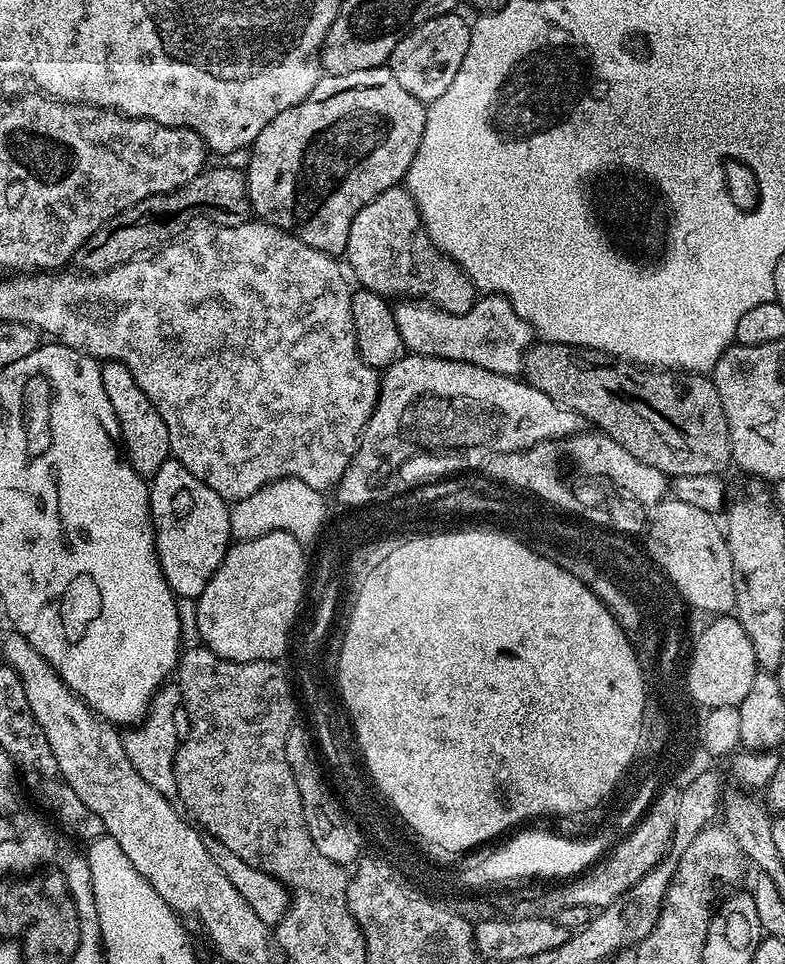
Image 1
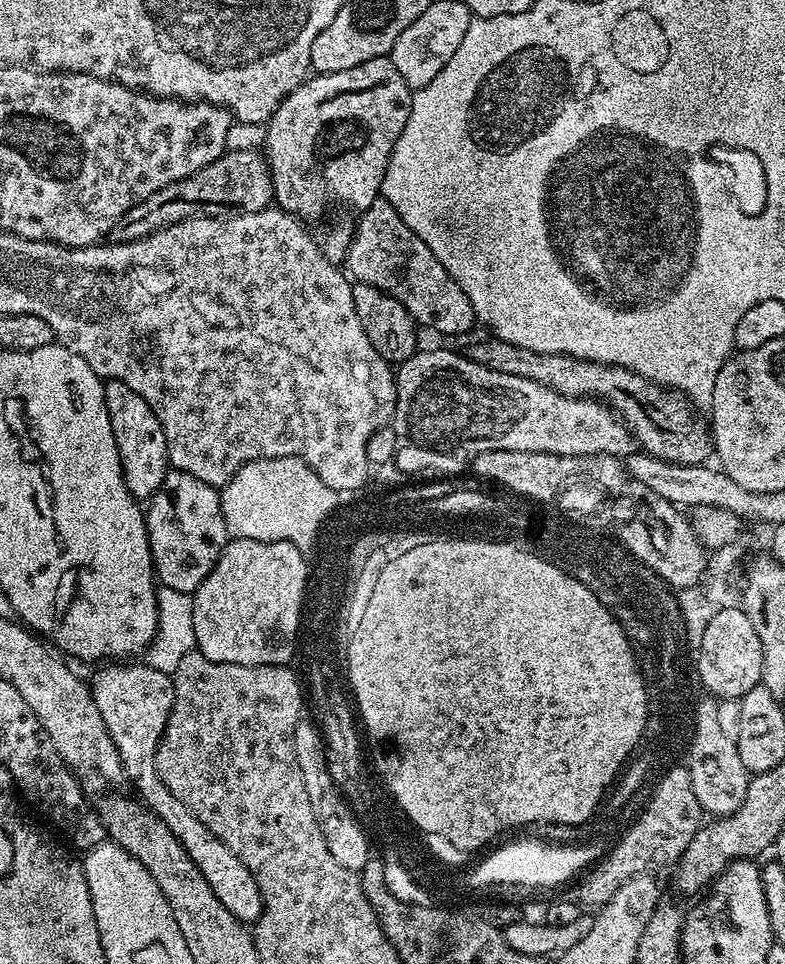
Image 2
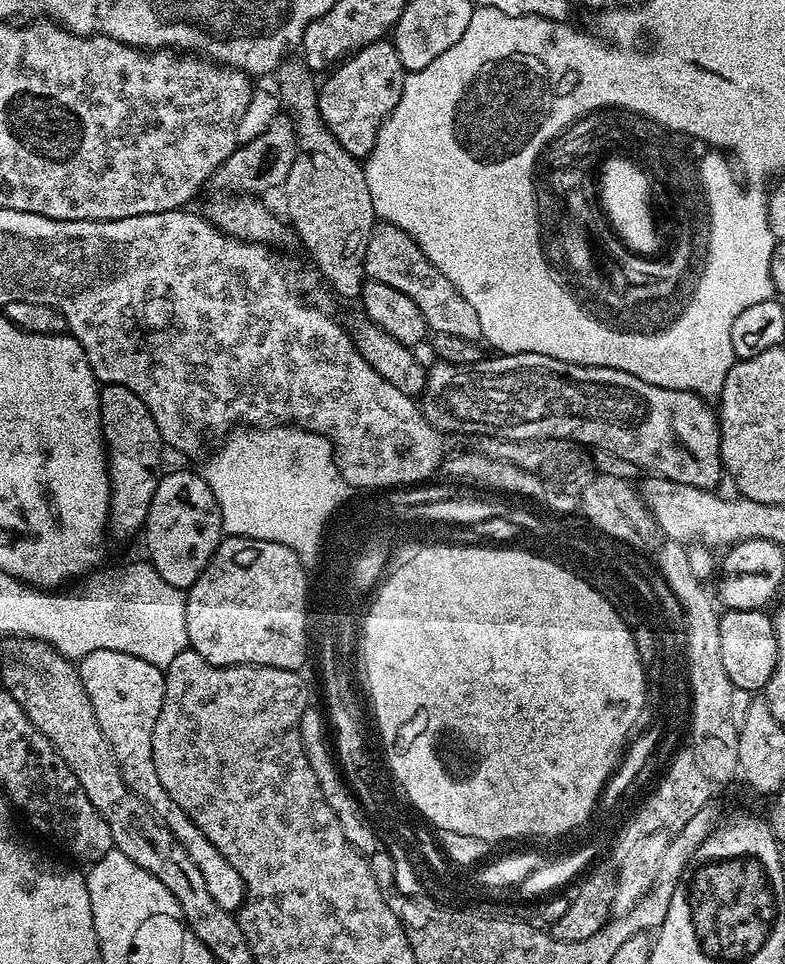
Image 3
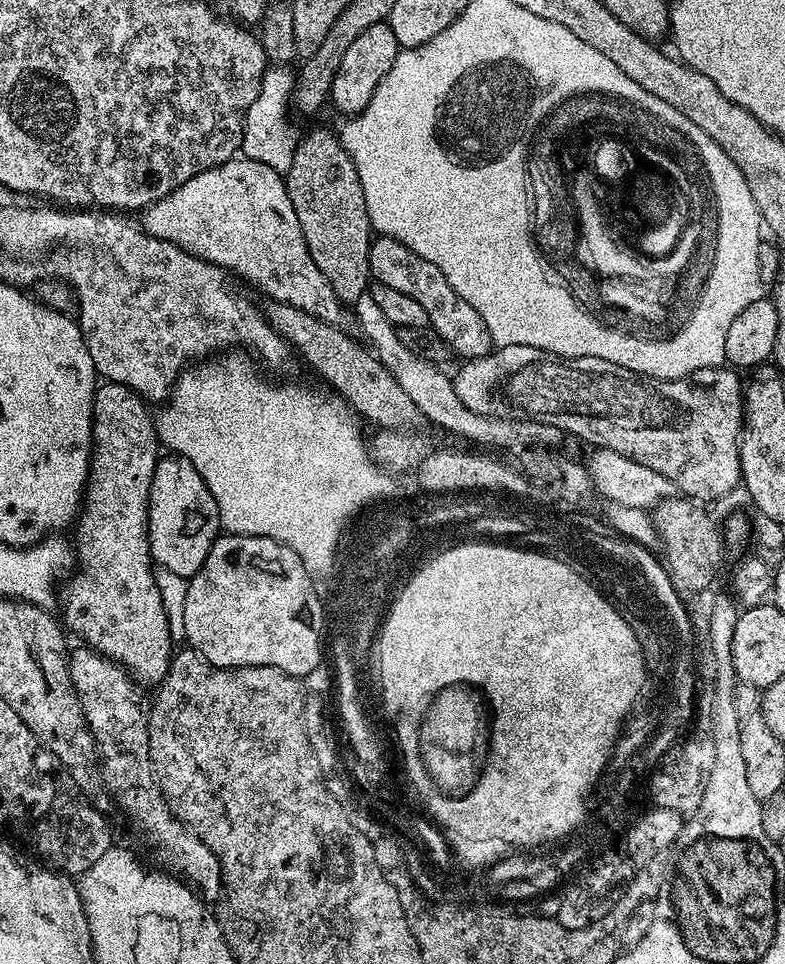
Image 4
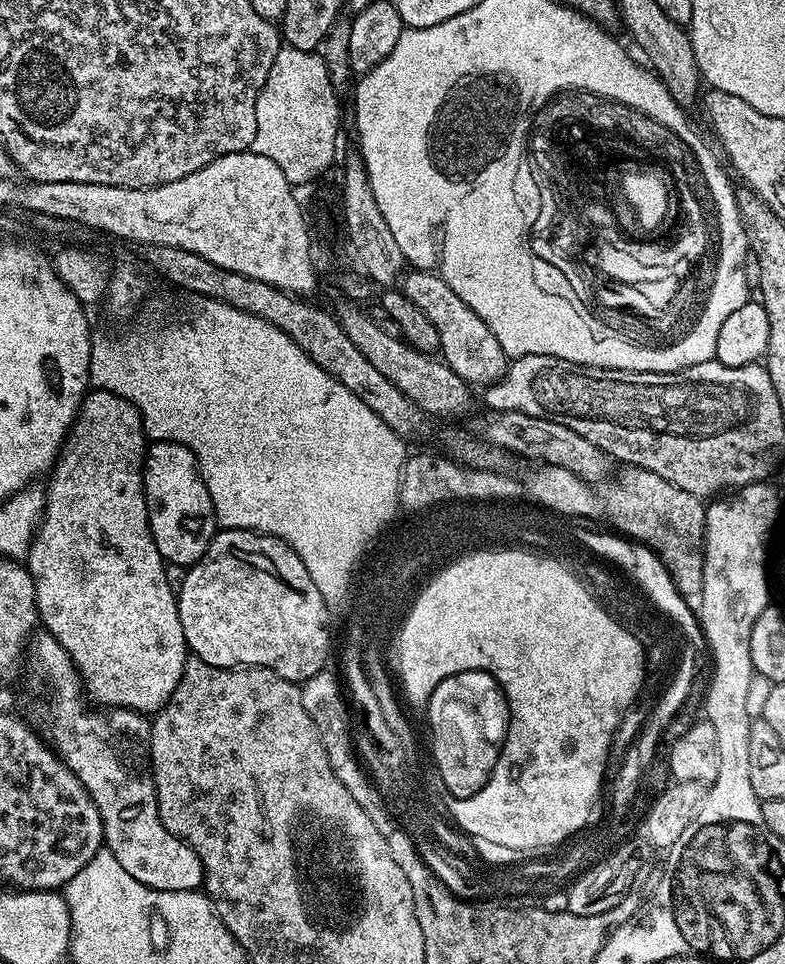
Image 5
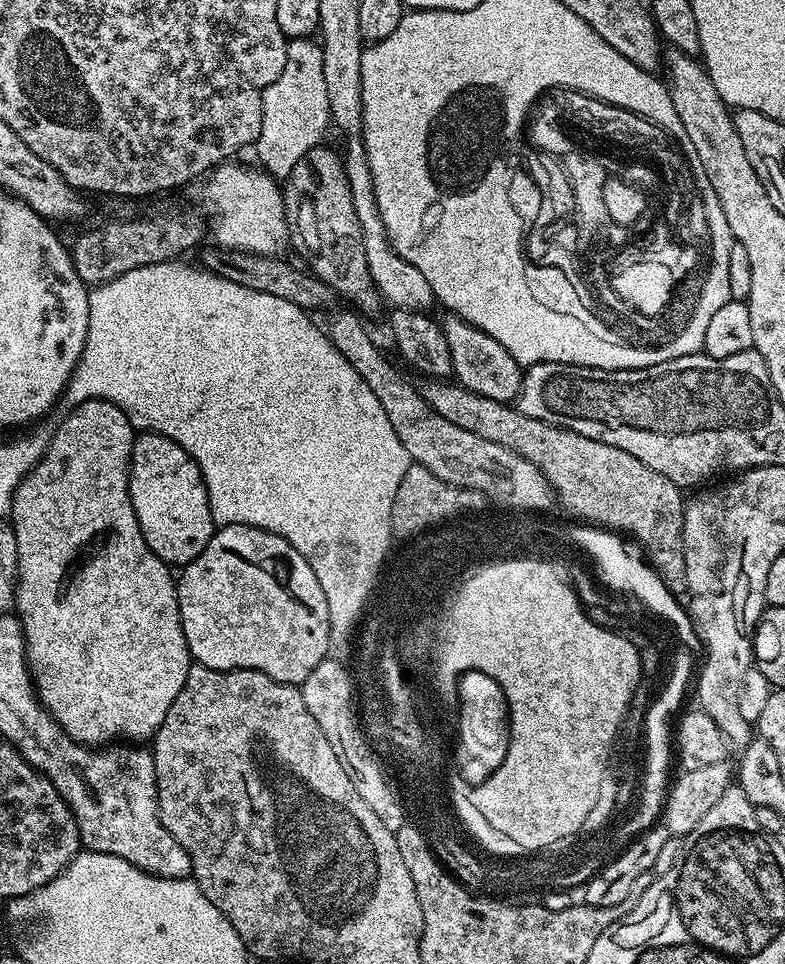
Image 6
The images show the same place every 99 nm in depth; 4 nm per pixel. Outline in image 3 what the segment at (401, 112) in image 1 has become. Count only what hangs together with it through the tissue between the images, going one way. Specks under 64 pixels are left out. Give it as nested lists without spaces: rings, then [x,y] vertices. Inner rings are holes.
[[[385,38],[356,49],[336,70],[318,88],[320,113],[334,138],[338,138],[347,152],[357,158],[367,157],[378,138],[378,130],[394,106],[398,106],[402,94],[406,73],[398,58],[398,50],[391,39]]]

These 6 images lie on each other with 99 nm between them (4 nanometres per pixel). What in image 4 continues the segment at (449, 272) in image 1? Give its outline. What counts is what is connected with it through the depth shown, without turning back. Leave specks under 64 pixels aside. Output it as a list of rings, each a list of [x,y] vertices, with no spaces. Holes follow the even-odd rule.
[[[377,235],[370,246],[368,255],[370,262],[370,276],[377,284],[391,286],[401,294],[414,298],[420,303],[422,310],[426,310],[428,327],[434,329],[447,342],[449,349],[456,352],[465,361],[477,360],[480,356],[487,356],[493,351],[494,345],[490,338],[490,330],[486,330],[486,322],[482,322],[482,314],[456,293],[454,286],[446,282],[446,274],[434,266],[434,262],[426,262],[426,258],[418,258],[410,246],[398,242],[389,236]]]

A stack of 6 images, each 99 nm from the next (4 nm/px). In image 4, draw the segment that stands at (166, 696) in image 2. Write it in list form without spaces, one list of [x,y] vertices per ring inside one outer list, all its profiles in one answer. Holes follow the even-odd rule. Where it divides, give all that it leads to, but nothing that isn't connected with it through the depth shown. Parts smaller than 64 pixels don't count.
[[[73,647],[68,658],[70,678],[74,682],[74,690],[80,695],[88,729],[92,731],[92,737],[96,743],[102,784],[112,791],[113,798],[124,807],[125,814],[148,835],[149,842],[160,851],[160,856],[164,859],[165,864],[163,867],[187,881],[205,901],[219,901],[224,878],[220,873],[218,858],[214,858],[214,850],[210,850],[210,846],[206,846],[206,842],[202,842],[202,838],[198,838],[198,834],[194,834],[194,830],[190,830],[174,815],[156,780],[156,771],[150,758],[150,730],[148,729],[150,704],[147,699],[144,701],[144,696],[140,693],[143,692],[141,685],[128,675],[127,670],[121,664],[114,663],[110,658],[97,652],[95,648],[79,647]]]

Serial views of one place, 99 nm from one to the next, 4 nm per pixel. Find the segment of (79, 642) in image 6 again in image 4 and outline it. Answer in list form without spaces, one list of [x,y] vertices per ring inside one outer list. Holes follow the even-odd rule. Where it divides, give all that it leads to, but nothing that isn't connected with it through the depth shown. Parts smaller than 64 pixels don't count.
[[[104,382],[97,387],[94,394],[94,410],[92,411],[92,462],[88,465],[88,484],[84,487],[84,499],[82,507],[78,513],[78,519],[74,524],[76,532],[76,560],[80,563],[80,569],[72,576],[64,592],[64,616],[63,623],[69,633],[77,632],[81,636],[83,643],[89,648],[95,648],[106,658],[110,658],[114,663],[121,664],[127,670],[128,675],[141,686],[158,686],[166,678],[166,670],[170,666],[174,655],[174,637],[169,632],[168,615],[164,609],[158,576],[152,573],[154,561],[150,542],[148,541],[148,499],[150,498],[150,482],[156,469],[156,461],[162,455],[162,445],[156,438],[156,422],[153,413],[148,413],[149,405],[143,396],[138,395],[134,390],[130,390],[124,384],[114,384]]]

